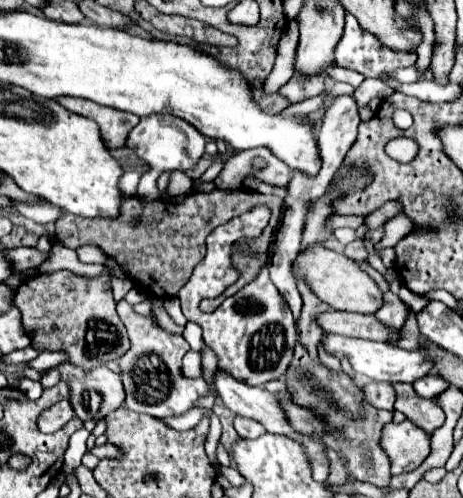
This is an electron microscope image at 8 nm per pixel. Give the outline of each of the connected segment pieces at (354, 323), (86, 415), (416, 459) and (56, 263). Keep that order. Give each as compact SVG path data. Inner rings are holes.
M325 311L319 315L319 325L325 333L337 333L345 337L361 337L371 341L399 341L401 331L389 331L375 315L359 315L345 311Z
M71 363L59 365L61 381L69 385L69 401L75 415L81 421L103 419L111 411L119 409L125 401L125 391L119 373L113 373L107 367L95 367L93 371L85 371L81 367L73 367ZM91 393L99 395L99 403L91 401Z
M389 423L383 429L383 449L391 459L391 473L407 473L417 469L431 453L431 433L421 431L415 423Z
M55 243L51 249L51 255L43 261L43 267L37 269L39 273L55 273L55 271L73 271L75 275L81 275L89 278L96 277L103 272L102 264L85 264L81 263L75 255L75 251L63 247L61 243Z

